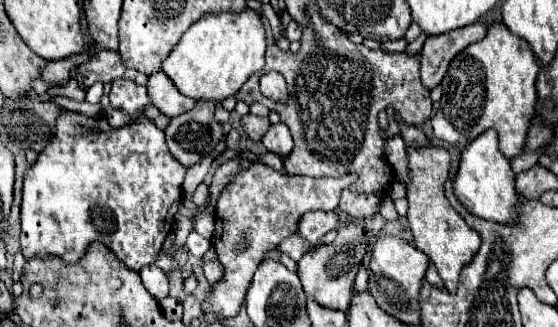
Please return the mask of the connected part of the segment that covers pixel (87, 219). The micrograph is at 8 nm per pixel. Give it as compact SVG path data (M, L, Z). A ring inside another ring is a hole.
M117 79L111 87L111 107L125 111L131 123L115 129L107 119L67 109L61 111L53 141L39 153L37 161L27 169L23 179L21 251L27 259L57 255L67 263L75 263L83 257L89 243L101 241L133 271L139 271L143 265L155 261L163 239L173 229L175 213L183 201L181 185L185 179L185 167L169 153L163 129L159 129L151 117L143 115L147 105L153 103L149 101L145 87L139 87L133 81Z

